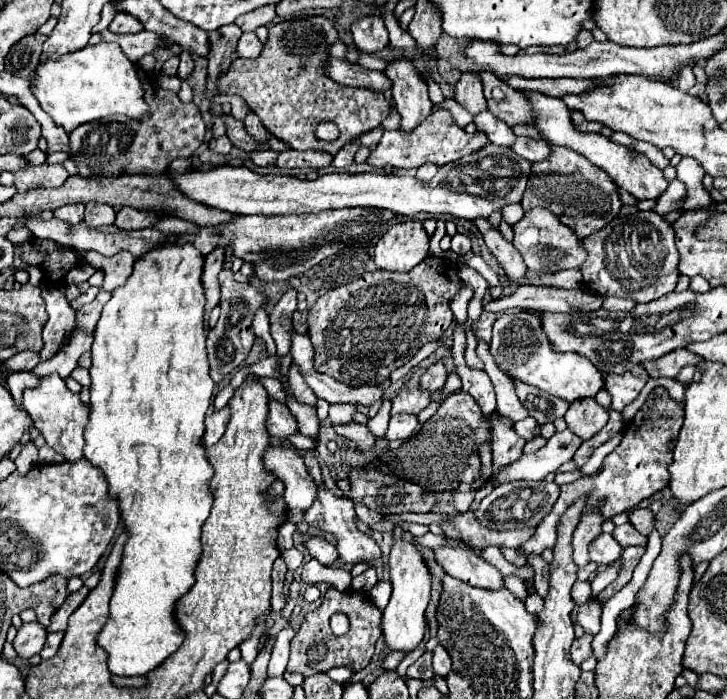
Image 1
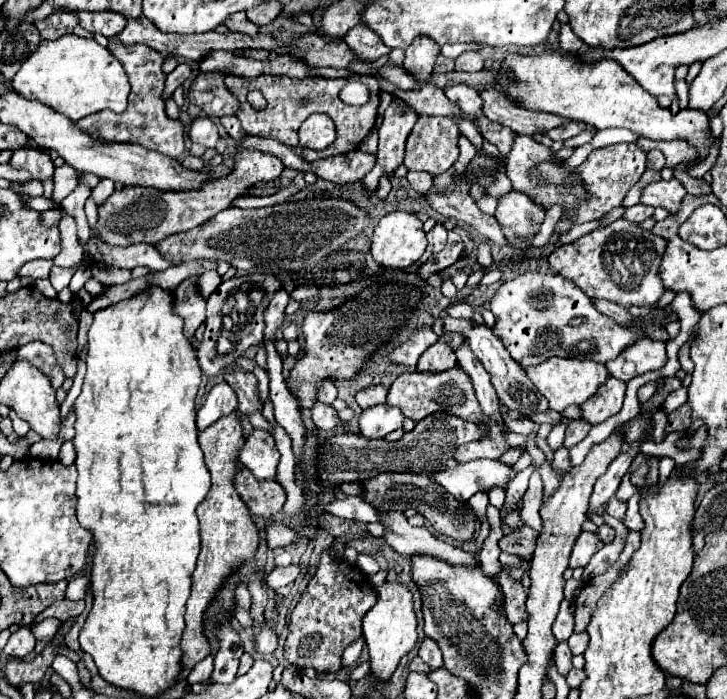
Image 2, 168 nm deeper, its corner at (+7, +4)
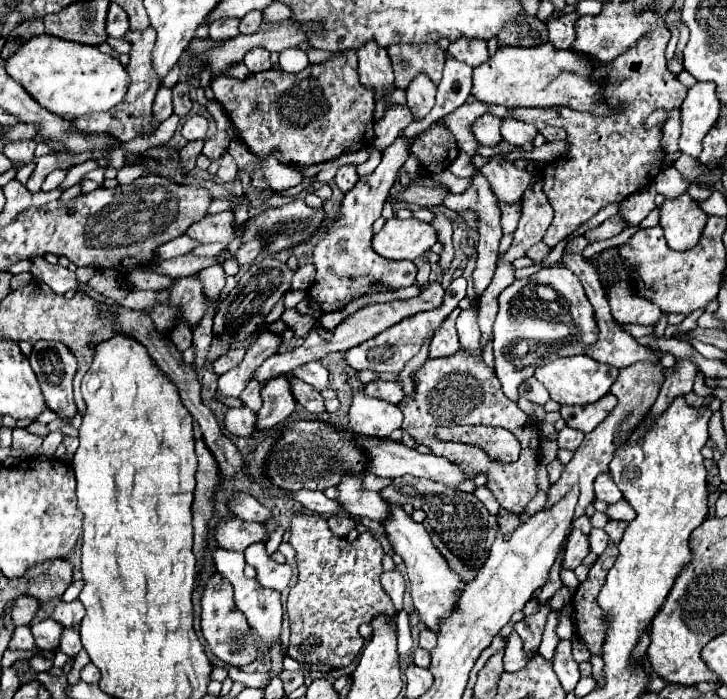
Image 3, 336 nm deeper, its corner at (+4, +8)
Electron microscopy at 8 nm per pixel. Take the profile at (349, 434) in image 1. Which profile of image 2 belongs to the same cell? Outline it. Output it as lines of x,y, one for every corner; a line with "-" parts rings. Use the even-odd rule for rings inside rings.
317,401
317,405
313,405
311,411
313,411
313,421
315,421
317,429
323,431
323,433
339,429
343,425
341,419
339,419
339,415
337,415
337,411
331,405
321,405

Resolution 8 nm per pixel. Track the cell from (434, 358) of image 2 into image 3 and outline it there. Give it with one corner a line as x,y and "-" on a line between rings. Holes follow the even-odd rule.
454,309
454,311
446,317
446,321
442,323
442,327
436,331
436,335
432,337
430,357
446,357
448,353
456,353
456,349
460,349
456,325
454,325
458,313
460,313
460,309

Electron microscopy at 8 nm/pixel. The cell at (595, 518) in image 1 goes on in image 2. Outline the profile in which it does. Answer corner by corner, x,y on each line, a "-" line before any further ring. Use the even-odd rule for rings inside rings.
631,443
631,449
627,453
621,453
605,471
605,475
601,475
601,479
595,483
593,487
593,493
589,497
589,509
587,509
587,517
595,515
599,511
599,507
603,507
617,491
619,483
621,483
621,477
627,473
633,457
637,455
639,451
639,443

